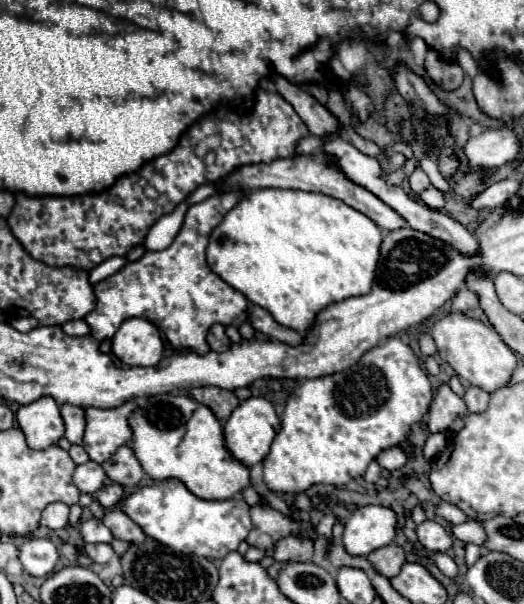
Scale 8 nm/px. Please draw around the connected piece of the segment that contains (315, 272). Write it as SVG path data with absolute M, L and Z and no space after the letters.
M254 189L212 231L206 261L216 275L236 287L250 303L266 309L276 323L304 333L304 327L312 323L312 315L320 307L370 291L380 257L380 243L382 235L378 225L336 197L296 189Z

